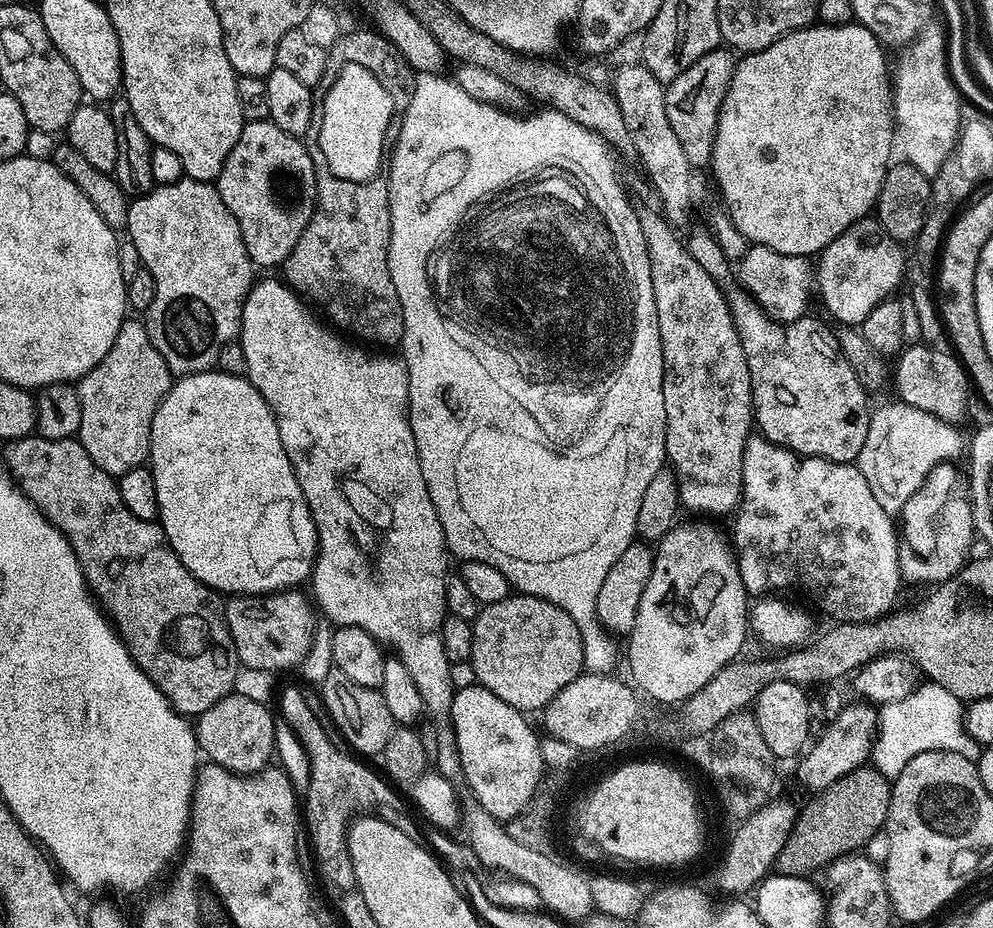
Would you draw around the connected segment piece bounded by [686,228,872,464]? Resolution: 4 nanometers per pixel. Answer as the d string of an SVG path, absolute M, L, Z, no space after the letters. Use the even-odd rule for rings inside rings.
M708 228L694 229L686 236L686 243L694 262L698 262L698 266L702 266L702 270L706 270L706 274L710 274L710 278L714 278L714 282L724 292L734 330L738 330L738 338L746 354L746 366L750 366L754 424L759 435L772 444L780 444L802 456L820 456L839 464L859 461L862 442L866 442L872 421L872 412L868 408L870 396L864 391L850 362L842 354L835 331L831 327L828 329L822 321L815 320L812 314L806 314L802 319L789 324L782 324L767 316L759 302L734 279L733 269L732 272L728 269L731 268L729 260L723 256L722 247Z

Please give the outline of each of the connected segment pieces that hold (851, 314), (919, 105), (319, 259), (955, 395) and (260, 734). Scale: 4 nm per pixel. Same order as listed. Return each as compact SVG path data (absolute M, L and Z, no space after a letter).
M865 218L851 224L834 242L819 253L820 268L815 269L818 296L824 299L824 308L844 326L859 326L883 300L904 280L904 252L901 241L896 240L875 218Z
M936 22L924 25L903 49L904 57L894 68L894 140L903 163L922 170L929 178L942 170L942 162L954 150L962 127L962 95L949 75L945 29Z
M324 170L316 177L316 208L312 211L306 230L302 230L294 250L290 250L290 254L284 259L282 276L293 292L311 302L317 309L320 307L341 333L349 337L357 336L352 337L357 341L369 340L372 344L385 344L388 347L385 349L392 350L395 344L397 347L404 339L404 319L402 306L398 302L398 290L394 290L394 282L388 269L389 246L390 206L387 179L343 181Z
M923 342L905 347L899 353L894 364L894 388L904 400L903 403L910 408L926 410L934 414L939 420L945 420L947 424L959 425L959 420L968 412L968 392L970 393L970 381L968 373L964 370L964 365L951 351L943 347L931 347Z
M229 694L223 696L218 702L214 702L214 706L210 706L206 711L201 712L198 719L194 724L194 731L196 733L196 742L201 753L204 752L208 755L207 759L211 761L211 763L217 764L218 766L222 766L226 770L230 770L231 772L235 772L237 774L251 774L253 772L260 772L261 769L269 767L270 761L268 760L272 756L272 751L276 748L276 724L277 721L274 719L272 721L272 716L268 713L269 705L267 703L261 703L259 699L255 695L252 696L236 696L237 694Z

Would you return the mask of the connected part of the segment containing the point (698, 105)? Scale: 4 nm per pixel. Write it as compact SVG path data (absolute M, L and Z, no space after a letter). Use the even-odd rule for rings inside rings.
M727 47L715 48L710 54L702 54L694 66L682 70L664 90L666 115L670 117L670 127L686 153L688 167L693 170L707 169L712 162L712 150L716 141L716 127L720 117L720 107L728 93L734 67L733 53Z

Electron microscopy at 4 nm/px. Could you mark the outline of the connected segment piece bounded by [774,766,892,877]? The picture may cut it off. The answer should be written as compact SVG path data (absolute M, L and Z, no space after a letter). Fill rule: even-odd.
M865 766L856 768L850 774L840 776L838 782L819 789L813 796L816 797L805 808L801 807L799 809L794 826L778 854L774 868L779 875L807 877L812 874L808 872L816 872L819 868L821 870L827 869L833 860L838 860L842 856L847 856L863 849L860 847L867 840L874 839L879 828L881 831L885 827L888 819L890 798L892 797L892 786L889 777L883 776L874 767Z

